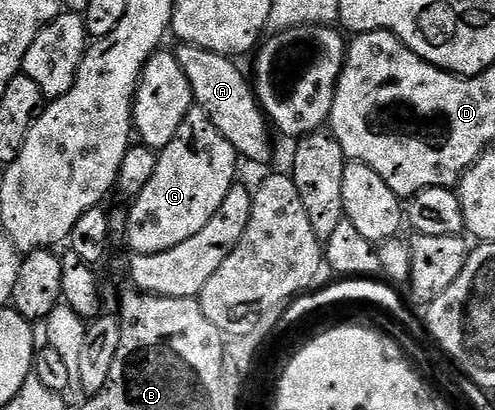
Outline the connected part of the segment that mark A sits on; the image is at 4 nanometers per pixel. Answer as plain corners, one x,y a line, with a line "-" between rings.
181,43
177,47
174,55
181,64
186,78
189,79
196,106
206,111
217,131
228,139
242,160
245,158
257,165
267,164
273,151
269,139
271,129
248,76
246,79
235,65
237,63
230,57
221,56
217,52
205,51
204,48
196,45

